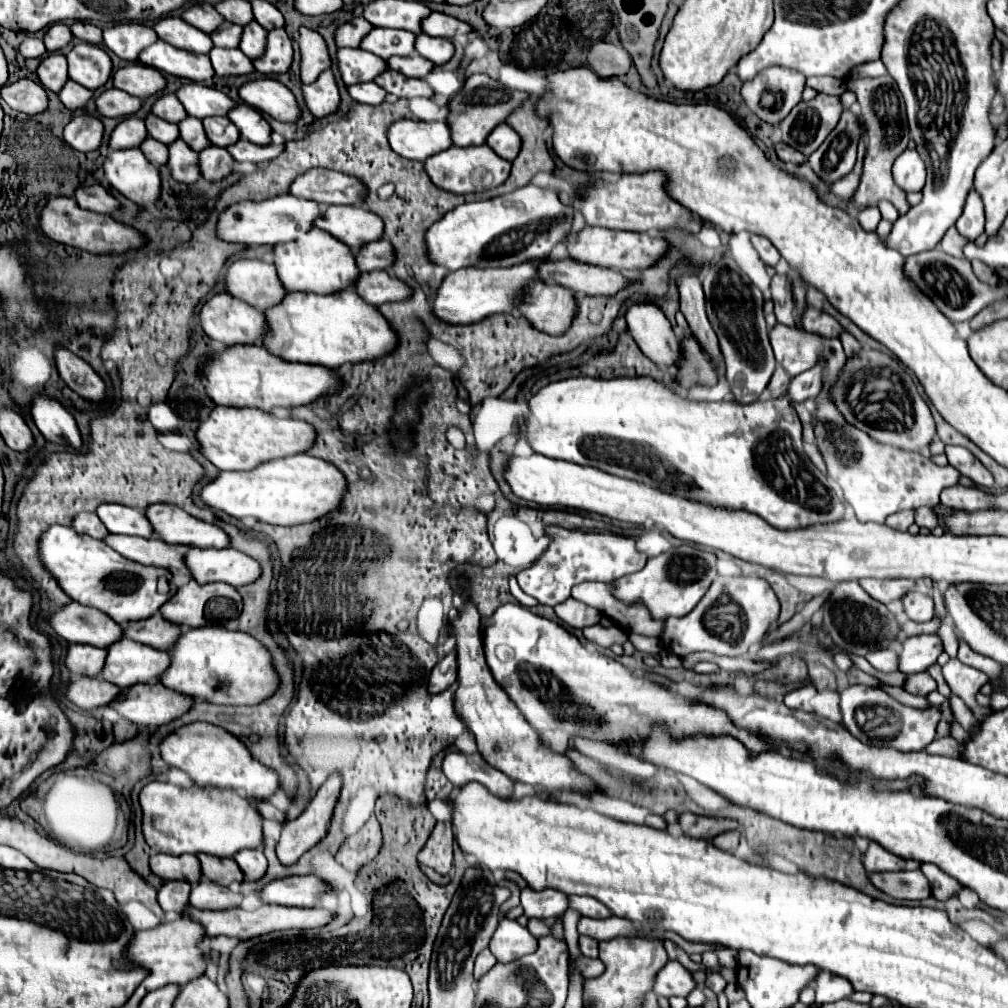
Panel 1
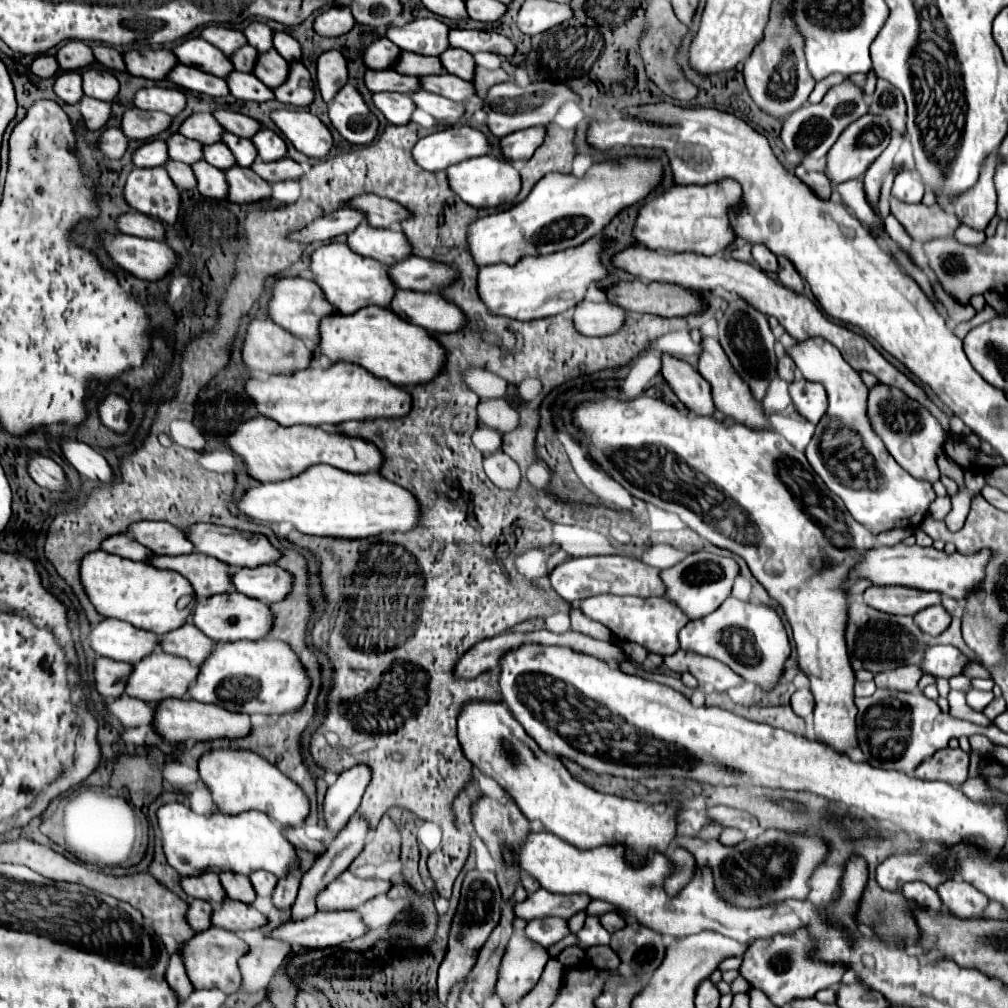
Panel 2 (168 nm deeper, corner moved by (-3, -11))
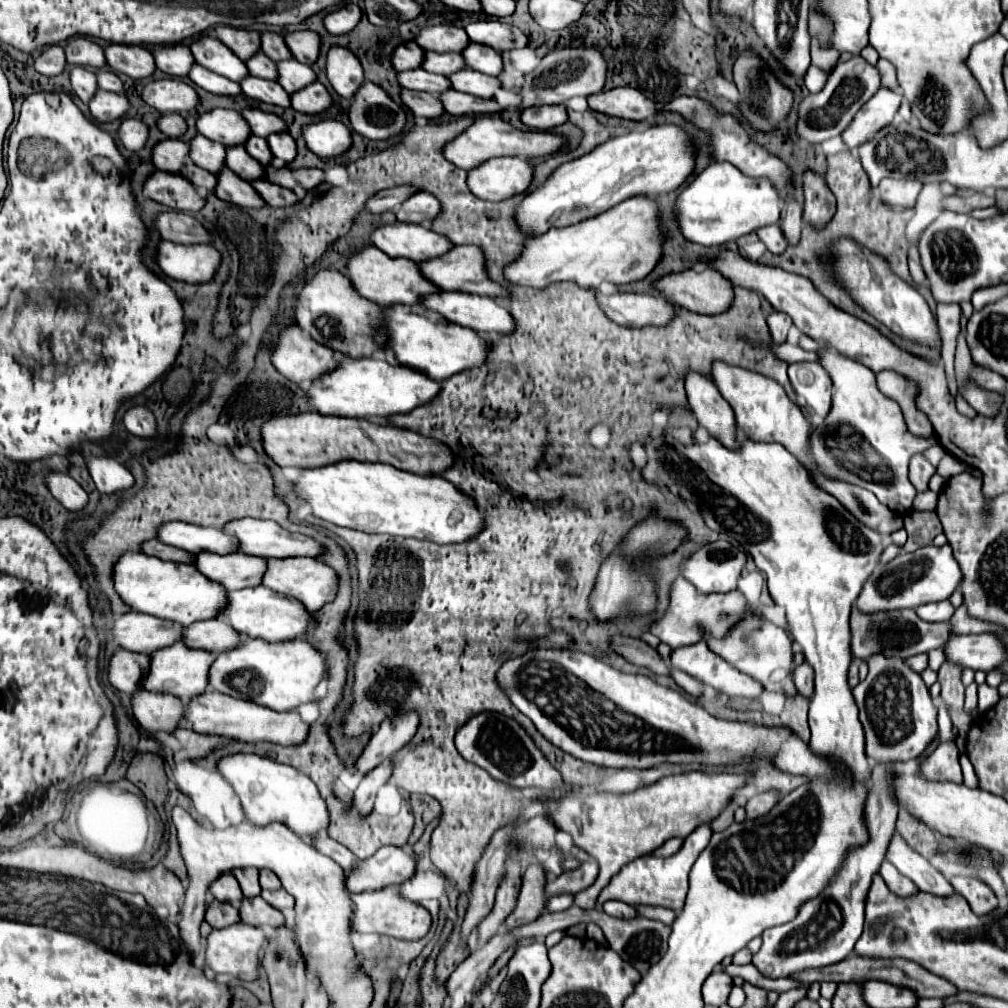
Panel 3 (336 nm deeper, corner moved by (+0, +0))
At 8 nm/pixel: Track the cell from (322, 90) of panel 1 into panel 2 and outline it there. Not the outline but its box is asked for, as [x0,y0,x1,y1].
[328,83,378,145]

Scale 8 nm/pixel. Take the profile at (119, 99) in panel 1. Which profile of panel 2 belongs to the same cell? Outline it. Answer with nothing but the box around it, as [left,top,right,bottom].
[122,109,172,141]

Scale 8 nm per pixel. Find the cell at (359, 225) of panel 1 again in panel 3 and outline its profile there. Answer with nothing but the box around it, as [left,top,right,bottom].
[371,222,451,262]

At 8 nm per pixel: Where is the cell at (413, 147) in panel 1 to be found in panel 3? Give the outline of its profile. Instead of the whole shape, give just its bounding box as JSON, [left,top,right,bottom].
[441,116,563,170]

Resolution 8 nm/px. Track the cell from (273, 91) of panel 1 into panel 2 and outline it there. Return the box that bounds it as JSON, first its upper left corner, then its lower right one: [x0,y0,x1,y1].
[272,111,334,159]

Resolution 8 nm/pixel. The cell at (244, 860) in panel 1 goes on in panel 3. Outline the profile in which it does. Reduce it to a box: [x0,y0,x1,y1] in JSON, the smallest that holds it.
[259,870,281,890]

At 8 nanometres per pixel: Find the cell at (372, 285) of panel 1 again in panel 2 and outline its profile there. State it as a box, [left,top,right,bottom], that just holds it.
[390,289,466,333]

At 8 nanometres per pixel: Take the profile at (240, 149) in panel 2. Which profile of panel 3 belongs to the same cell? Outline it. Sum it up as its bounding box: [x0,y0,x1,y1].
[243,136,273,164]

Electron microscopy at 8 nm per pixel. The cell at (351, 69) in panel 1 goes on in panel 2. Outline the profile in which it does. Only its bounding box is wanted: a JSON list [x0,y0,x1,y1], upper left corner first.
[366,69,420,93]

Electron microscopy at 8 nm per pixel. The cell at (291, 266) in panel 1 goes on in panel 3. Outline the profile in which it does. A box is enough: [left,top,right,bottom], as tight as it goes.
[345,246,437,306]

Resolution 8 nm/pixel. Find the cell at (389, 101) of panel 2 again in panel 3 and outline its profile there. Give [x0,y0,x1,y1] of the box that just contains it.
[401,88,443,118]

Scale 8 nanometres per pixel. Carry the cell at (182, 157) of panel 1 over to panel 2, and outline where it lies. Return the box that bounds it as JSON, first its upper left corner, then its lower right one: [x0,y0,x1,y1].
[192,161,228,199]

